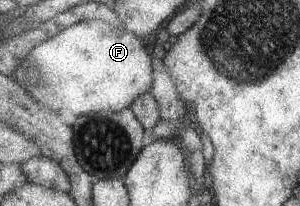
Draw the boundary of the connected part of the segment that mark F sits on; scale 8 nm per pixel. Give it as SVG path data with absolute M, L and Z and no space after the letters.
M86 20L74 24L57 36L38 44L25 59L37 72L41 72L43 80L51 84L49 90L42 89L41 86L31 86L28 91L33 95L34 100L39 104L49 104L59 110L71 110L76 117L79 117L79 114L81 116L89 114L89 112L121 112L123 109L131 108L133 102L140 96L152 92L153 82L155 82L150 42L124 27L103 22L103 20Z

